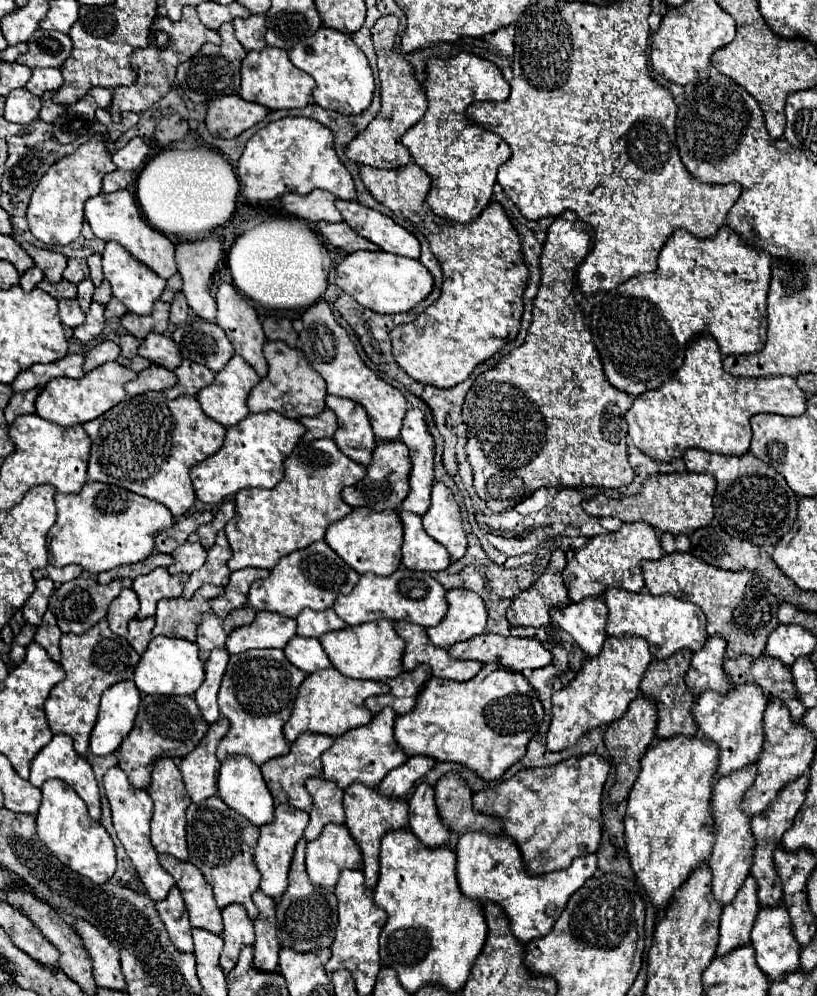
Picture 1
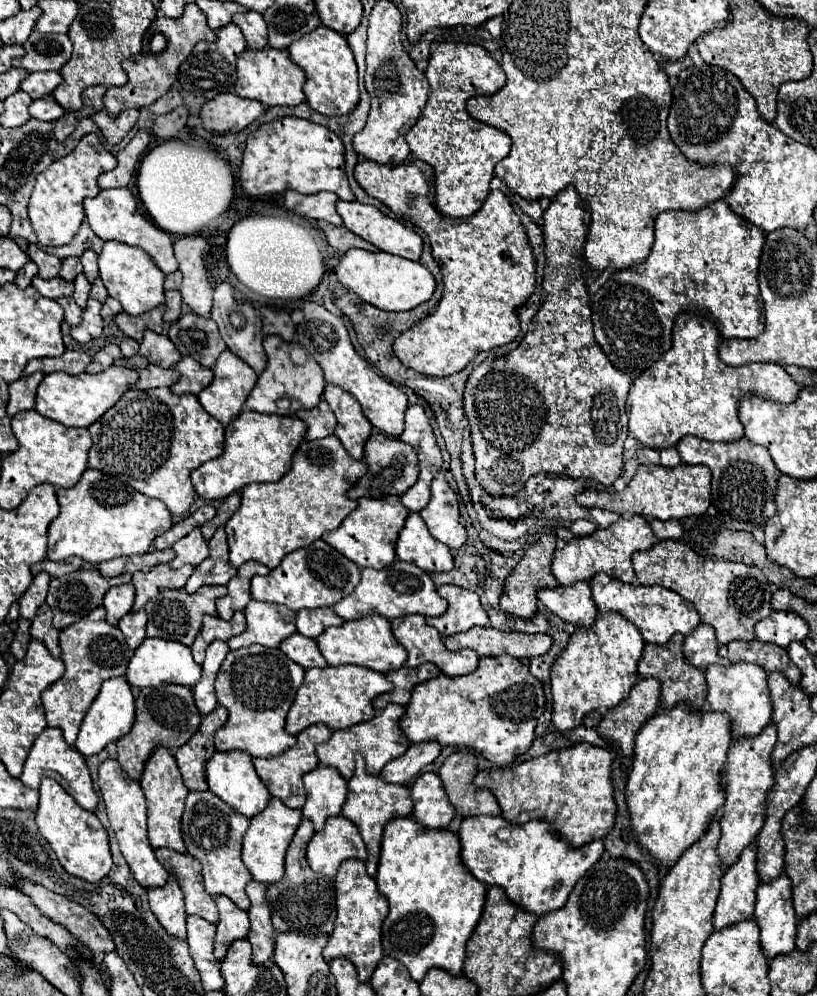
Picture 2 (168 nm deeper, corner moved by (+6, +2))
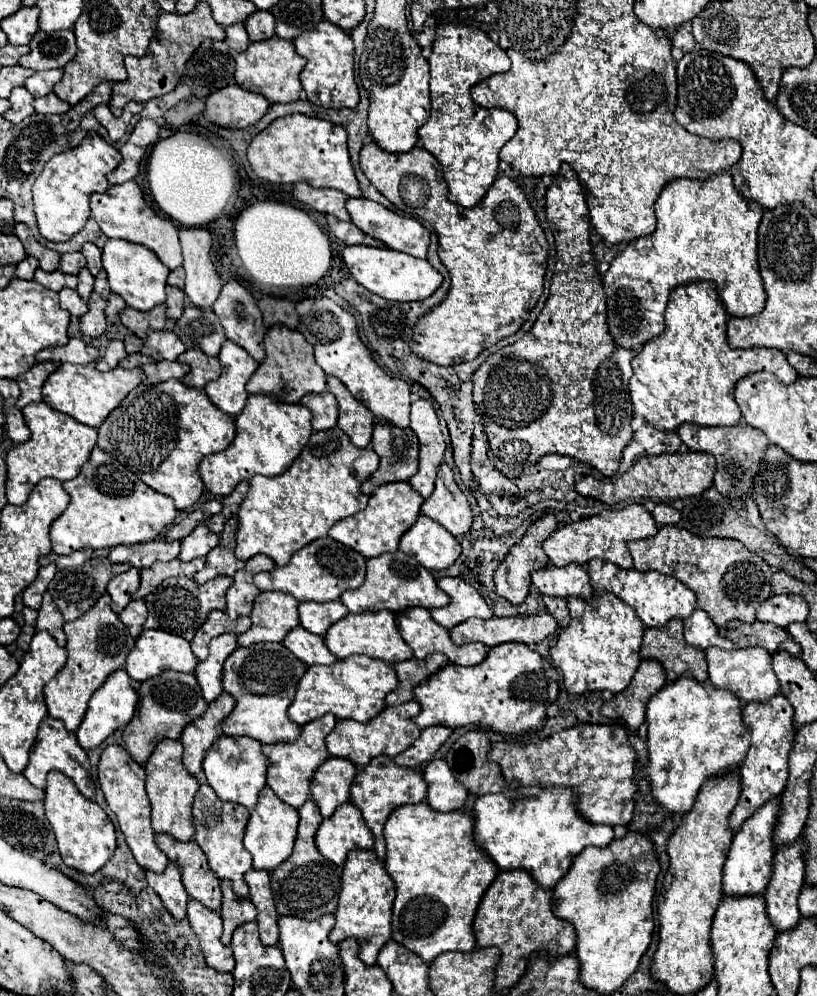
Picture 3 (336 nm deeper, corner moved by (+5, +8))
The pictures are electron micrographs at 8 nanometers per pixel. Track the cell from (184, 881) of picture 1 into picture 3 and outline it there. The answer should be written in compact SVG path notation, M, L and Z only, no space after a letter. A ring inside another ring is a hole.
M157 834L155 842L171 862L181 866L183 886L189 892L189 896L193 900L199 900L207 908L219 910L223 900L221 880L207 866L207 858L199 844L195 844L193 840L179 842L169 834Z

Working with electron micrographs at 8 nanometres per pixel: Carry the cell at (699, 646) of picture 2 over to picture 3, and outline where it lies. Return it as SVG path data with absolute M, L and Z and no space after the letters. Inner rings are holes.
M699 608L693 610L693 614L685 620L683 634L685 634L687 644L703 648L703 650L709 648L709 646L717 646L717 648L723 648L723 650L733 650L735 648L733 642L723 640L723 636L719 634L719 630L713 624L713 620L709 618L709 614L699 610Z

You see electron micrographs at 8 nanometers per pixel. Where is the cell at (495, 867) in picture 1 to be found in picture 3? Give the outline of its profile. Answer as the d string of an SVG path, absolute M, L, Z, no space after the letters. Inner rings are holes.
M521 786L509 792L485 794L475 802L475 842L485 848L493 862L501 870L527 870L535 882L543 888L553 888L569 870L575 856L587 846L607 846L613 840L611 826L599 826L587 822L577 808L577 794L567 788L547 788L547 786Z

